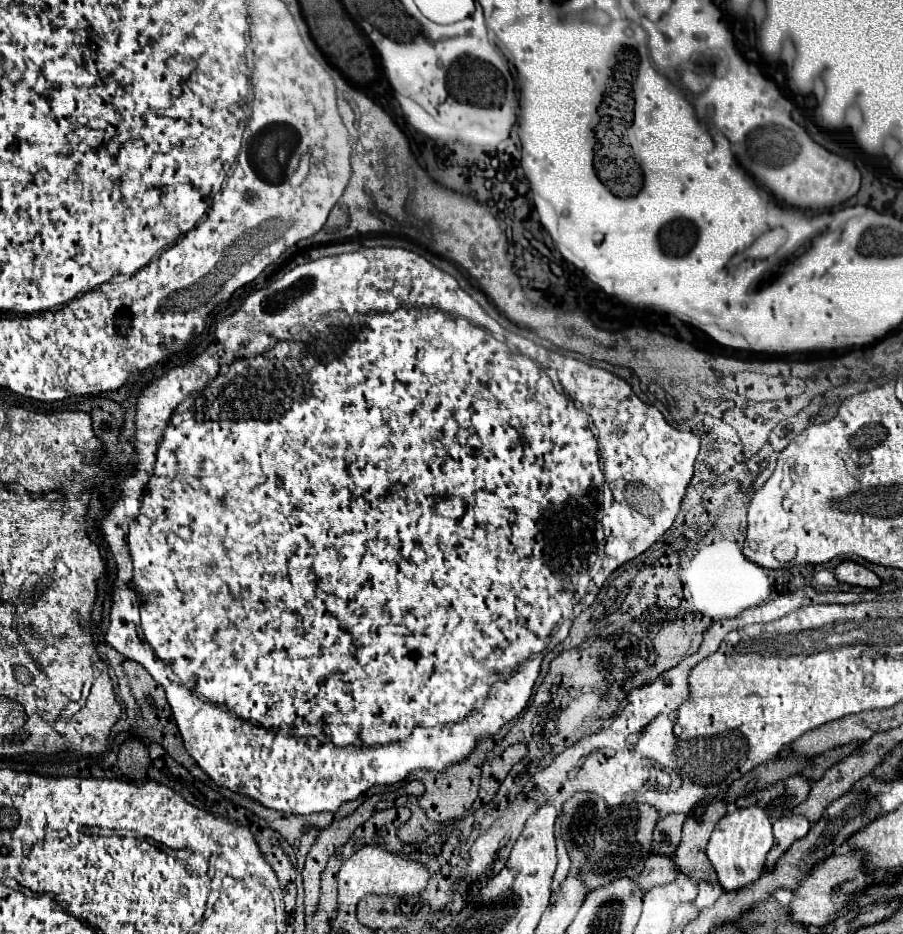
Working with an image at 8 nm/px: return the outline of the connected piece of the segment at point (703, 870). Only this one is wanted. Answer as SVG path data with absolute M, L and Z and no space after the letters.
M707 797L699 801L697 807L691 809L683 823L683 839L675 851L675 861L679 863L681 873L689 875L695 881L715 879L715 871L705 855L705 845L715 829L717 821L727 813L725 799L719 797Z

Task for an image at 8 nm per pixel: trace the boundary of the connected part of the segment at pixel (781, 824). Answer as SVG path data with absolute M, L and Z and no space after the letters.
M791 815L791 817L779 817L773 823L773 833L775 833L775 843L767 855L765 861L765 869L771 871L773 863L793 845L793 841L797 841L799 837L805 837L809 831L811 823L801 817L801 815Z

